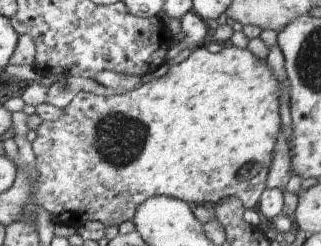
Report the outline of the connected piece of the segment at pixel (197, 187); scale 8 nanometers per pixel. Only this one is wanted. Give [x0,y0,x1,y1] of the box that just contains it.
[31,46,281,225]

